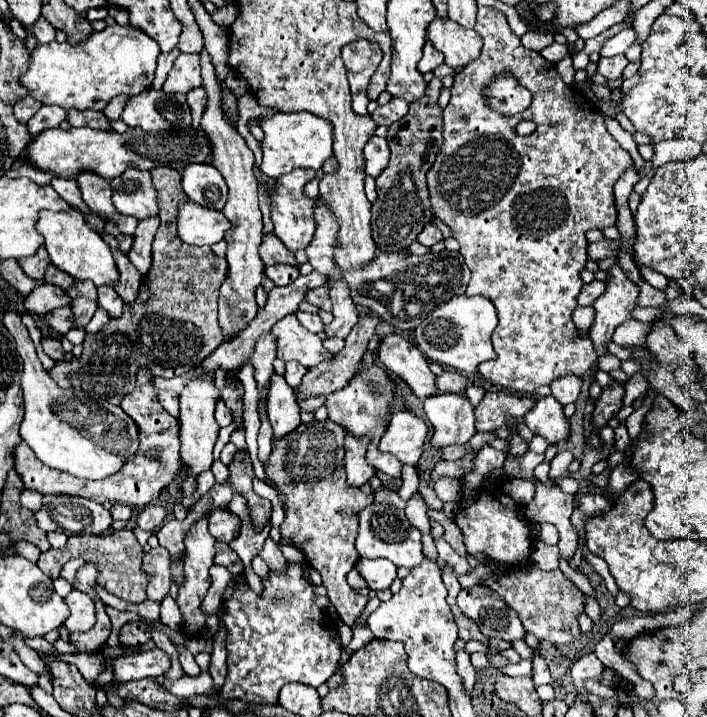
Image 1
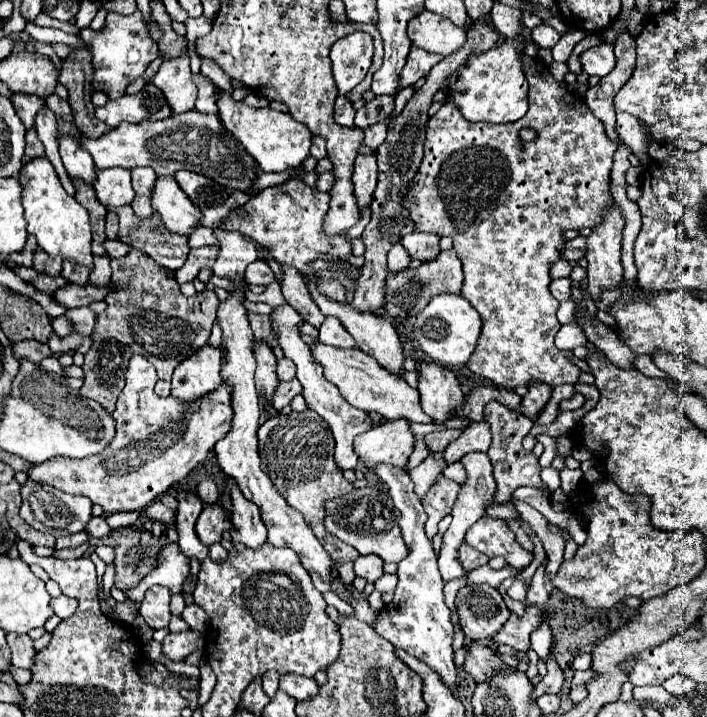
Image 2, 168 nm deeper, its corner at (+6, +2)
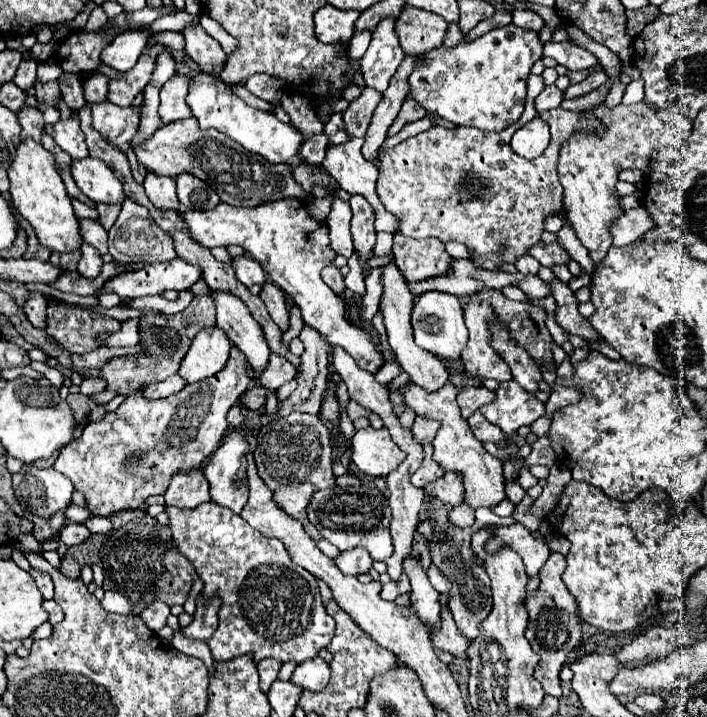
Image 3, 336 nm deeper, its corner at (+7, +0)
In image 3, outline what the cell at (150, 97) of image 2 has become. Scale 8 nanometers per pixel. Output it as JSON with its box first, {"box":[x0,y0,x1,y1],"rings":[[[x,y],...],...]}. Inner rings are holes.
{"box":[91,101,141,149],"rings":[[[103,101],[93,103],[91,111],[93,111],[93,127],[121,149],[137,133],[141,121],[141,107],[117,107],[109,101]]]}

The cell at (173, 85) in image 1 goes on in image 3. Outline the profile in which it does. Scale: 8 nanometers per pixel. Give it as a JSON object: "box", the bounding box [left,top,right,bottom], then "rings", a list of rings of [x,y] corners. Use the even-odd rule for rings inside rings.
{"box":[159,75,191,123],"rings":[[[173,75],[163,87],[161,87],[161,105],[159,105],[159,115],[163,123],[171,123],[177,119],[187,119],[191,117],[189,105],[187,105],[187,87],[189,87],[189,77],[183,75]]]}

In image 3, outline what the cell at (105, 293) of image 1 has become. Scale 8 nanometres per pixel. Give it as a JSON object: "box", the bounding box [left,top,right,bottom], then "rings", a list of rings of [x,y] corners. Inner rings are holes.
{"box":[79,243,103,279],"rings":[[[85,243],[85,247],[81,247],[81,261],[79,261],[79,273],[83,275],[83,277],[87,277],[87,279],[95,279],[99,273],[101,273],[101,269],[103,269],[103,259],[101,259],[101,255],[99,255],[99,251],[93,251],[93,247],[89,247],[87,243]]]}

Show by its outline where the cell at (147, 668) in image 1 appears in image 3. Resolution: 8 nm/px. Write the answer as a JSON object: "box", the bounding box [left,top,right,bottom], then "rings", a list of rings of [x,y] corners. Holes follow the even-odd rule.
{"box":[181,601,219,641],"rings":[[[211,601],[211,603],[197,603],[197,611],[193,615],[193,623],[183,627],[181,633],[187,639],[199,639],[199,641],[209,641],[209,637],[213,635],[215,627],[217,627],[217,607],[219,601]]]}

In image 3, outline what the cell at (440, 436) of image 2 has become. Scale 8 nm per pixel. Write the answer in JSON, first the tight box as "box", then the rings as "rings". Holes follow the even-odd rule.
{"box":[413,419,439,443],"rings":[[[415,419],[413,423],[413,437],[419,441],[419,443],[431,443],[435,439],[439,431],[439,423],[437,421],[431,421],[431,419]]]}

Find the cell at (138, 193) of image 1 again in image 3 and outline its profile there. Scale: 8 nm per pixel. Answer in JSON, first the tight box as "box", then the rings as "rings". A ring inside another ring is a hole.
{"box":[71,157,125,205],"rings":[[[85,157],[71,163],[71,175],[77,187],[95,203],[121,205],[125,201],[123,183],[99,159]]]}

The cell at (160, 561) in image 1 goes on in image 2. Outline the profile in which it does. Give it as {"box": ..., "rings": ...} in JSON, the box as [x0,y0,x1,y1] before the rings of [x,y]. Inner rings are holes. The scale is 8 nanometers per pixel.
{"box":[140,585,170,629],"rings":[[[154,585],[146,591],[146,597],[140,607],[140,615],[152,629],[168,627],[170,621],[170,591],[166,587]]]}

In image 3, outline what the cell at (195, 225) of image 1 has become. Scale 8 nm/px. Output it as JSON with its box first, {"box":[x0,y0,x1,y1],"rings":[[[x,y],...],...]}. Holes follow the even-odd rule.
{"box":[143,173,179,211],"rings":[[[147,173],[143,187],[145,187],[149,201],[159,211],[169,211],[169,209],[177,211],[179,209],[179,199],[175,193],[175,179],[165,179],[165,177]]]}

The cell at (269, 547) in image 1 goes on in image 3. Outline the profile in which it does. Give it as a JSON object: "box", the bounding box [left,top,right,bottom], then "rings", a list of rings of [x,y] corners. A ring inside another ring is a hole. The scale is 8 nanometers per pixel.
{"box":[205,431,249,513],"rings":[[[231,431],[205,467],[205,477],[211,485],[211,499],[235,513],[239,513],[247,503],[245,451],[249,451],[247,431]]]}

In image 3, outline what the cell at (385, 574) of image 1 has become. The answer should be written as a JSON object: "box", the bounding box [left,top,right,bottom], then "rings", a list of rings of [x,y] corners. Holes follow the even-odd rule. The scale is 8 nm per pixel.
{"box":[335,547,371,575],"rings":[[[355,547],[353,551],[343,551],[337,559],[335,565],[345,573],[345,575],[361,575],[361,573],[369,573],[371,571],[371,555],[369,551]]]}

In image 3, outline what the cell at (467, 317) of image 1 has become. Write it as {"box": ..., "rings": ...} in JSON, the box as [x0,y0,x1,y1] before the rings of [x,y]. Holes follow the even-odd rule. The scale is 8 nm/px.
{"box":[413,291,469,359],"rings":[[[429,291],[413,303],[415,337],[445,337],[445,359],[459,359],[467,347],[469,331],[463,321],[461,299],[449,293]]]}

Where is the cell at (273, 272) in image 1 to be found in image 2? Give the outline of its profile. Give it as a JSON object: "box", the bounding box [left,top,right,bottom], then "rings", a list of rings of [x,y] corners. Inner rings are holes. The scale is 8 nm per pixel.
{"box":[244,261,274,285],"rings":[[[254,261],[246,267],[246,273],[244,273],[244,281],[248,285],[270,285],[274,281],[274,273],[272,269],[268,267],[266,261]]]}

